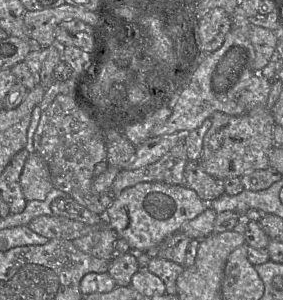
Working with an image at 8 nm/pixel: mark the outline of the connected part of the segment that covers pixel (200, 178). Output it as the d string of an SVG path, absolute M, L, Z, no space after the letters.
M189 160L186 164L184 186L194 190L204 202L211 202L225 194L223 180L207 174L199 161Z

